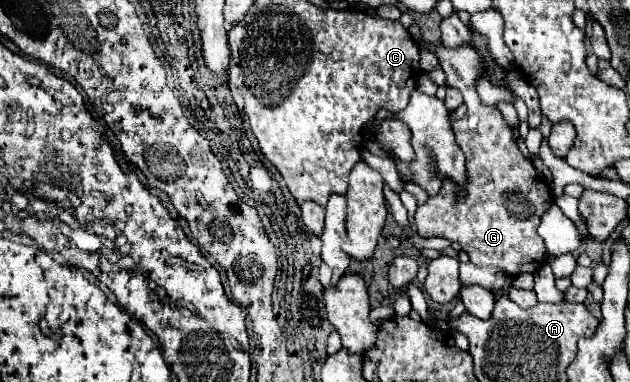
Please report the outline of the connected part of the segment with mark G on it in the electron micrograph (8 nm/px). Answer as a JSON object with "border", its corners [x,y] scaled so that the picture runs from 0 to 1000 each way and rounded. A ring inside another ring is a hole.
{"border":[[[694,115],[694,147],[710,199],[706,225],[725,230],[738,257],[741,298],[729,319],[719,319],[716,335],[729,387],[741,408],[744,476],[741,476],[741,492],[729,503],[722,482],[716,482],[716,471],[706,471],[697,513],[681,518],[675,534],[662,539],[662,555],[659,555],[662,613],[668,623],[710,623],[716,634],[729,634],[754,696],[786,696],[802,707],[811,723],[824,723],[830,712],[849,712],[865,691],[865,665],[868,665],[862,623],[852,613],[852,592],[862,555],[878,534],[878,513],[868,482],[852,461],[843,419],[830,414],[821,382],[817,351],[808,335],[808,325],[798,314],[795,293],[789,283],[763,272],[754,241],[754,199],[760,199],[760,168],[754,168],[754,136],[748,136],[744,126],[713,131]]]}

